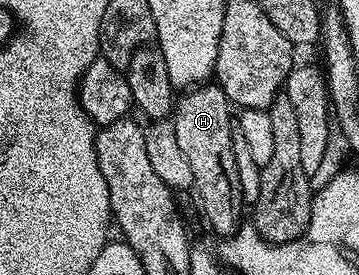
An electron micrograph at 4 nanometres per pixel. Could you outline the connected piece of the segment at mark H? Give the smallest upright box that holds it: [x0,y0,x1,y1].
[171,83,247,239]

